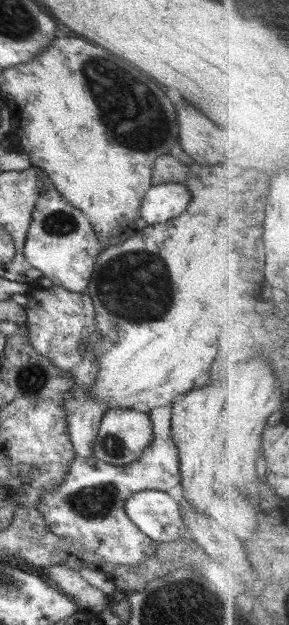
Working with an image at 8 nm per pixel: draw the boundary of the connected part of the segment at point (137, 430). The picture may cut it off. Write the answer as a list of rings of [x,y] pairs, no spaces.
[[[110,408],[101,417],[96,439],[92,442],[93,457],[115,466],[126,465],[137,460],[154,437],[149,413],[133,409]]]

